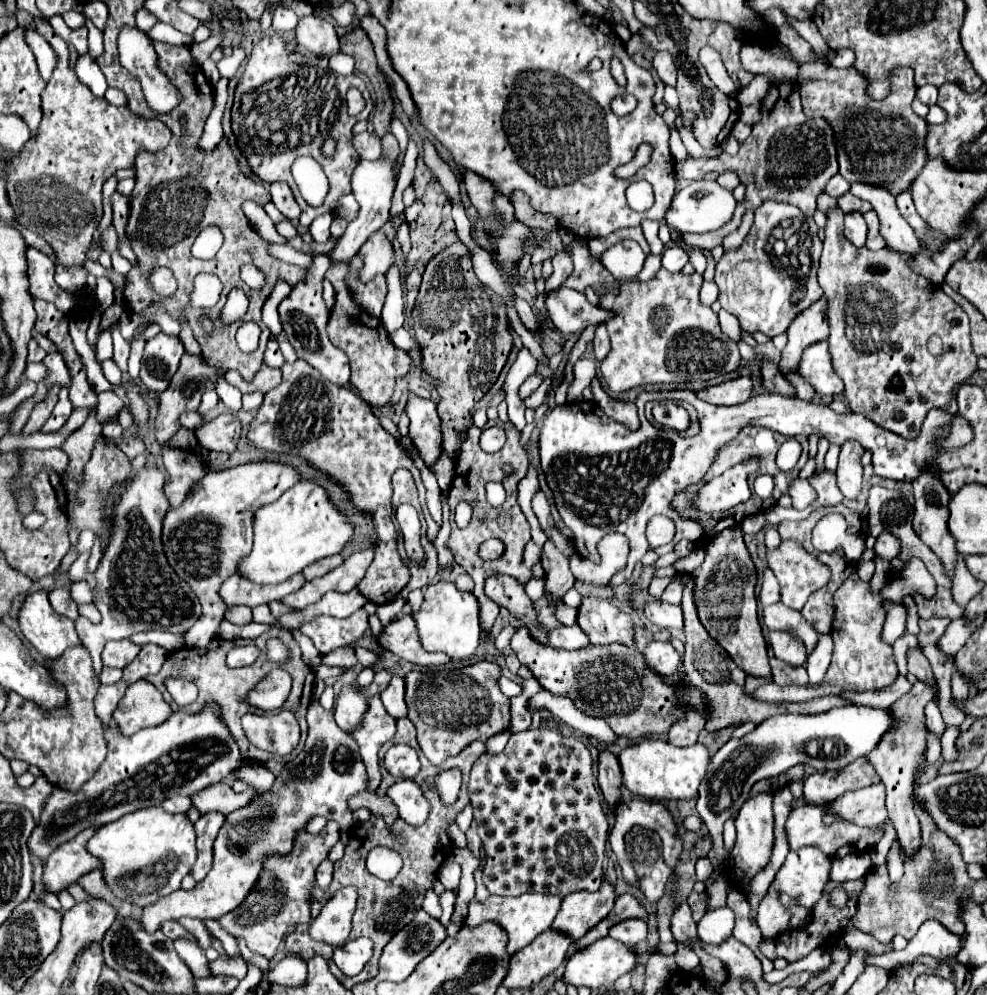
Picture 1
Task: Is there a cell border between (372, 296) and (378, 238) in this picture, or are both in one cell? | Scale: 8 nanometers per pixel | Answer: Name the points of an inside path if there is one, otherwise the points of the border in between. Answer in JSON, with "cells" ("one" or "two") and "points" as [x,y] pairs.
{"cells":"two","points":[[355,275],[360,282],[368,283],[369,281],[374,280],[374,278],[378,274],[384,274]]}

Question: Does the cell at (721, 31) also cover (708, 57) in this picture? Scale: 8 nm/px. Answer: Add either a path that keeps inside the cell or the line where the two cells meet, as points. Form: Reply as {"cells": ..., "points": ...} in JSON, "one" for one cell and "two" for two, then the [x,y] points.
{"cells":"two","points":[[707,45],[720,54],[722,62],[724,62],[728,74],[730,74],[730,78],[739,85]]}

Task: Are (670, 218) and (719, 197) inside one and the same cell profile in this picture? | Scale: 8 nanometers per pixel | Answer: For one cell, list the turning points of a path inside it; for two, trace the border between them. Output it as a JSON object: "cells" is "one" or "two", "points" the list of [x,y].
{"cells":"one","points":[[692,215]]}

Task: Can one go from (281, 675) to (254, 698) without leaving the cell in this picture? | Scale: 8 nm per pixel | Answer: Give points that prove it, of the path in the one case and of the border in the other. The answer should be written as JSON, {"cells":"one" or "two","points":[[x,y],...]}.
{"cells":"one","points":[[276,695]]}

